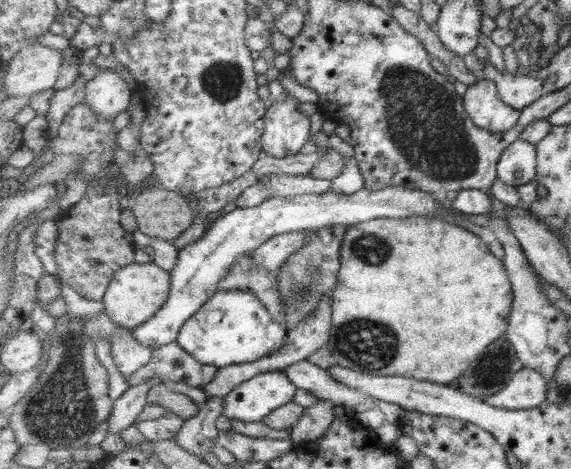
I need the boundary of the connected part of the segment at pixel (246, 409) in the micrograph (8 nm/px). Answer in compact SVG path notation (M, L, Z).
M284 370L260 374L226 396L223 415L229 420L262 422L280 406L293 402L298 389Z

